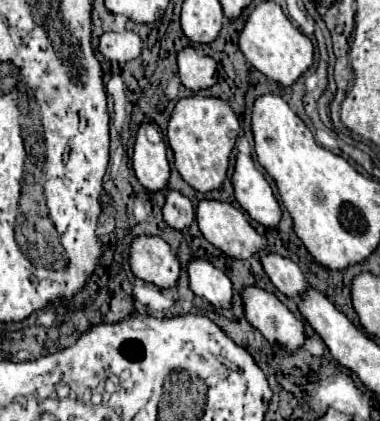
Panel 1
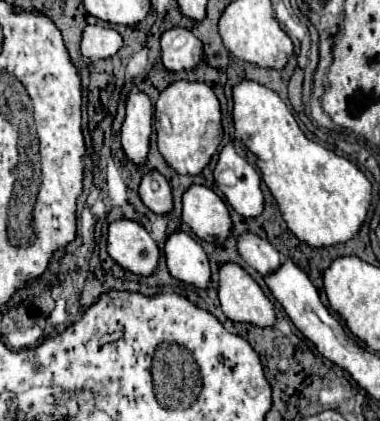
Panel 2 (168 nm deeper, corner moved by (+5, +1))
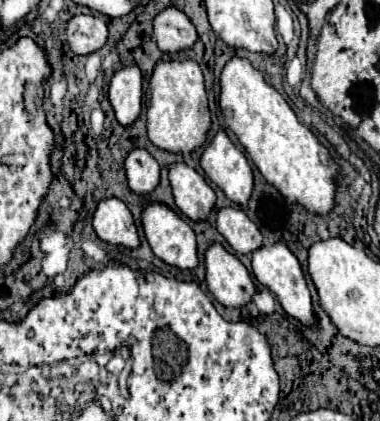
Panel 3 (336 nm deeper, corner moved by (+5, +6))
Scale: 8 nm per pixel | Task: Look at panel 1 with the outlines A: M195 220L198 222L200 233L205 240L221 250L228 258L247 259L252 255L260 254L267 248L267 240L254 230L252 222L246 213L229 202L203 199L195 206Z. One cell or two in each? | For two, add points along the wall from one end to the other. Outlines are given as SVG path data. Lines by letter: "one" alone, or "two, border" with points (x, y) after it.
A: one

